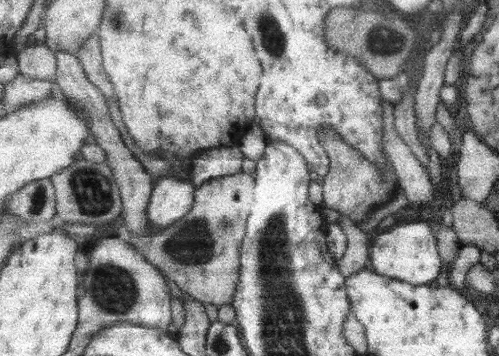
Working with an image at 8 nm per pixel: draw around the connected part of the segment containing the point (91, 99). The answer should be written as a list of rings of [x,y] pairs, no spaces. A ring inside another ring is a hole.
[[[57,50],[57,77],[55,84],[69,98],[69,102],[75,102],[77,108],[85,110],[89,114],[89,124],[91,124],[91,134],[95,136],[98,143],[107,153],[106,163],[110,165],[121,190],[124,210],[122,218],[126,228],[136,235],[150,234],[149,218],[147,208],[155,187],[156,180],[145,169],[145,166],[135,157],[121,137],[121,132],[114,124],[111,117],[106,97],[102,91],[88,78],[78,55],[70,54],[65,50]]]

